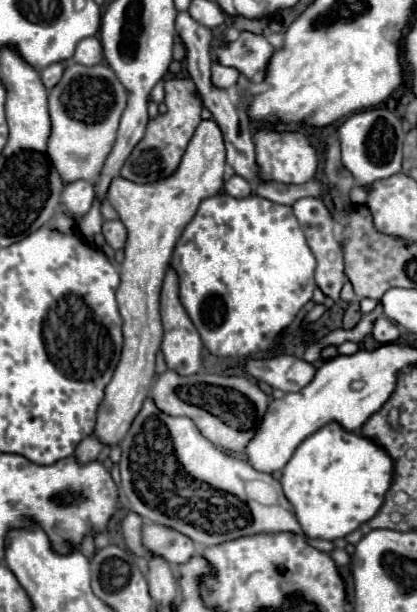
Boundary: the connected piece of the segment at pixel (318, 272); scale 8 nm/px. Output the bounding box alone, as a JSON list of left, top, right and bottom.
[293,197,347,301]

